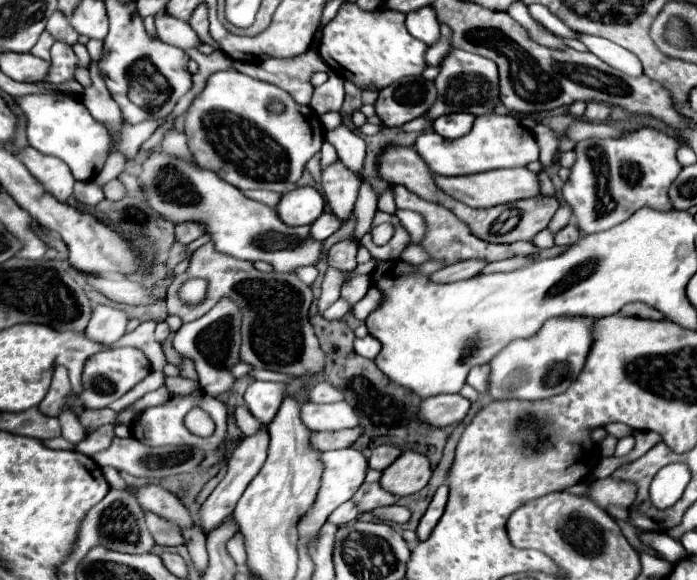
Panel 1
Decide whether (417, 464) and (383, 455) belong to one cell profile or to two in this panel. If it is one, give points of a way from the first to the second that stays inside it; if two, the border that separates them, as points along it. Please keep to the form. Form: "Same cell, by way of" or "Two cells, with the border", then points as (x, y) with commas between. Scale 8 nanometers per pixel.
Two cells, with the border (382, 471), (384, 470), (384, 468), (390, 466), (390, 464), (392, 464), (392, 462), (394, 462), (396, 458), (399, 458), (401, 456), (402, 450)

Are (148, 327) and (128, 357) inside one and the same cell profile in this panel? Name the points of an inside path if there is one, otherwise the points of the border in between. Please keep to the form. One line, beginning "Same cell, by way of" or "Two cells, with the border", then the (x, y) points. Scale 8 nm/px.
Two cells, with the border (116, 346), (136, 347), (142, 350), (142, 352), (144, 352), (144, 354), (148, 357), (152, 370)

